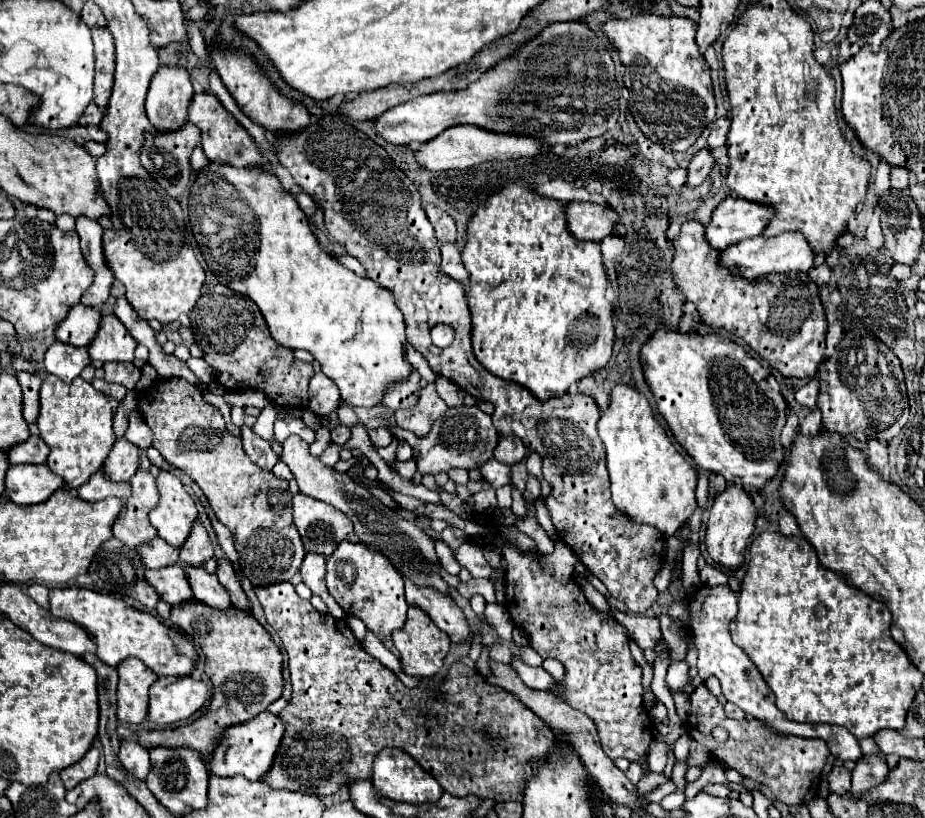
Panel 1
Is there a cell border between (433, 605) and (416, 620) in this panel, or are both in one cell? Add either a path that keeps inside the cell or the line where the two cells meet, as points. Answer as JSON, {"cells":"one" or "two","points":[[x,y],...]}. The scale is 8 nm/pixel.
{"cells":"two","points":[[408,605],[419,606],[424,613],[427,613],[428,617],[431,617],[431,620],[449,636],[452,644]]}

